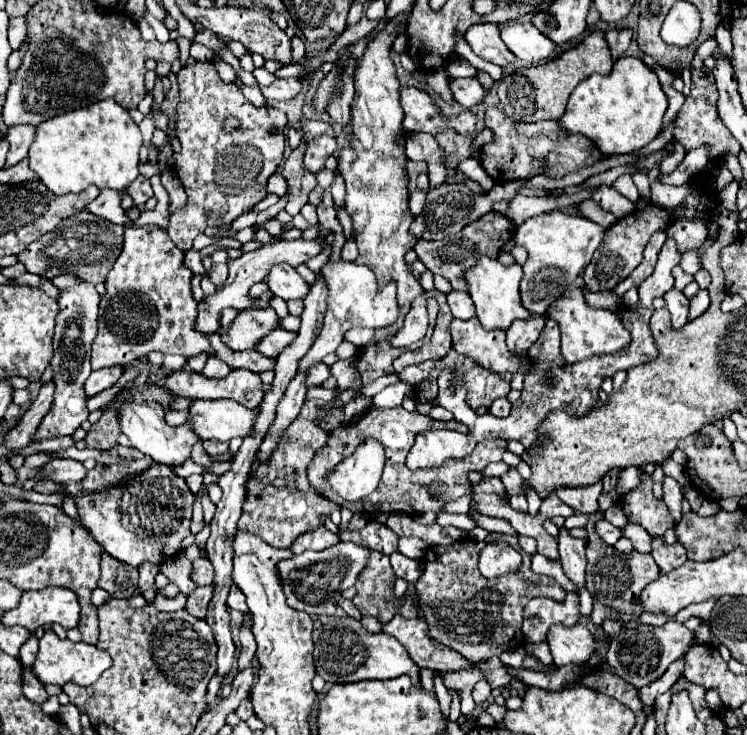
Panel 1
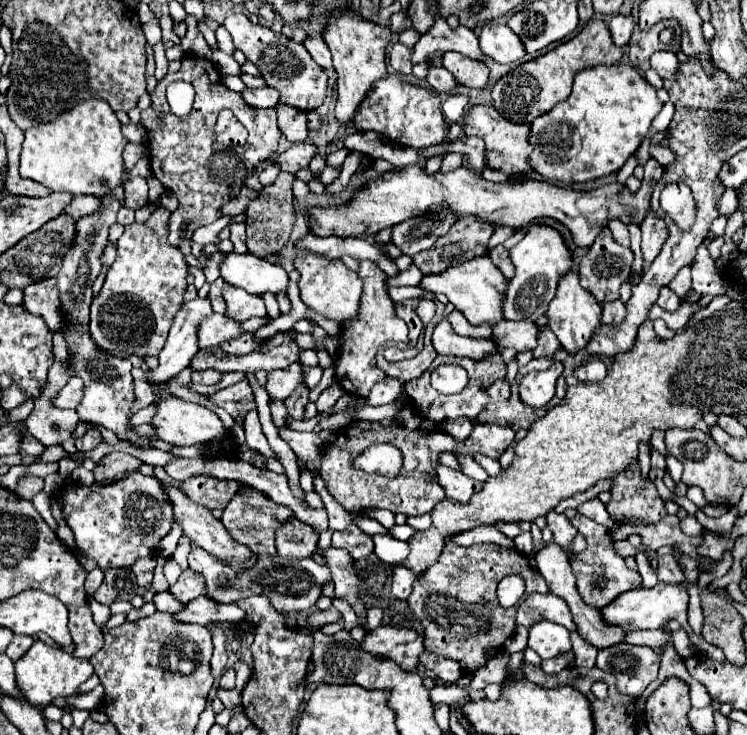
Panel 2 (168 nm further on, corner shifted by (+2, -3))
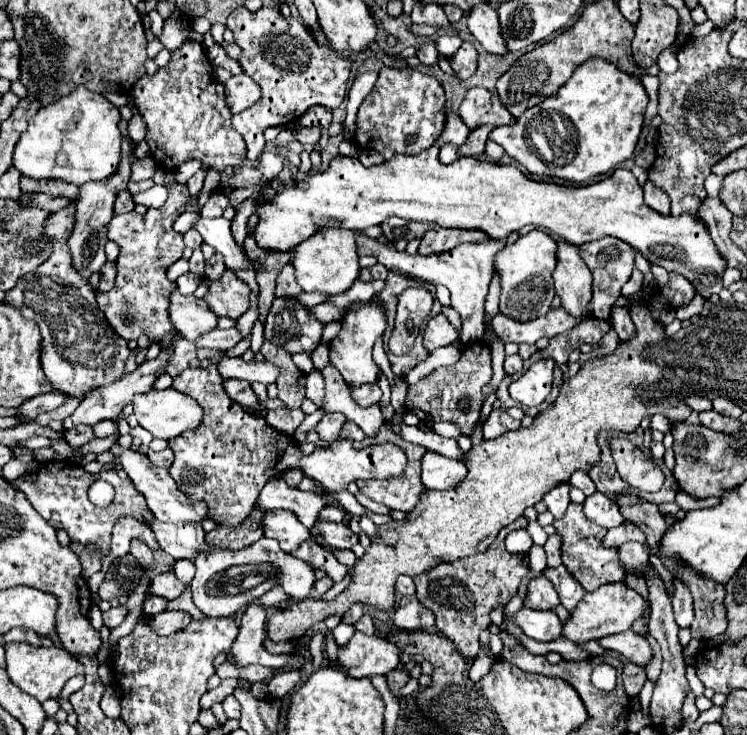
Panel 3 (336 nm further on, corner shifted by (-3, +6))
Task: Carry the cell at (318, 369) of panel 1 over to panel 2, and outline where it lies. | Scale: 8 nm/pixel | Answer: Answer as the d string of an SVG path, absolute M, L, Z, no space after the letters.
M300 363L288 365L286 369L276 369L274 373L266 375L266 391L270 399L286 399L296 385L302 383L302 369Z

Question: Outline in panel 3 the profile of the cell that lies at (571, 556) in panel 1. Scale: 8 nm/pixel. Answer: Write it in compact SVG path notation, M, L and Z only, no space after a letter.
M569 482L567 484L561 484L559 488L553 488L551 492L547 492L547 496L543 498L543 502L547 504L549 512L555 516L555 520L563 518L565 512L567 512L567 506L569 506Z

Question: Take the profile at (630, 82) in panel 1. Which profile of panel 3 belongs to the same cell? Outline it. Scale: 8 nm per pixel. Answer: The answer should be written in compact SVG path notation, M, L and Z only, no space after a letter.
M591 58L577 66L573 76L557 94L529 108L521 118L517 118L515 124L493 128L489 140L501 144L509 156L521 162L535 176L555 176L567 182L589 182L633 156L647 104L649 96L639 76L631 76L603 58Z

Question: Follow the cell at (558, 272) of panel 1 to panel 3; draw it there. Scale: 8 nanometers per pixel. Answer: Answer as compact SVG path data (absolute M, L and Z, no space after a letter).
M531 230L521 236L515 244L507 244L495 256L495 270L501 274L501 302L499 312L513 320L533 320L537 316L547 314L551 300L555 296L553 290L553 270L557 266L557 242L541 232Z

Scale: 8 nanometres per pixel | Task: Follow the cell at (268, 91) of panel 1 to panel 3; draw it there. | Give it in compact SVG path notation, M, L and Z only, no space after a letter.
M247 74L233 76L231 80L225 82L225 88L227 88L227 102L233 114L251 108L251 104L257 104L261 98L259 84Z

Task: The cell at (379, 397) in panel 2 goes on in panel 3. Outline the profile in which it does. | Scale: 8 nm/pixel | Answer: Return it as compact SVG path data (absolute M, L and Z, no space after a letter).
M363 384L351 390L351 396L359 406L371 406L381 400L381 388L377 384Z

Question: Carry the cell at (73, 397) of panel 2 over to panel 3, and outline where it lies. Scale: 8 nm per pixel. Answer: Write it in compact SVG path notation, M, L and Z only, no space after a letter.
M51 390L51 392L45 392L41 396L33 396L31 400L23 402L17 414L21 418L25 418L25 420L33 420L33 418L37 418L43 412L49 412L49 410L59 408L67 398L69 396L63 394L63 392L59 392L59 390Z

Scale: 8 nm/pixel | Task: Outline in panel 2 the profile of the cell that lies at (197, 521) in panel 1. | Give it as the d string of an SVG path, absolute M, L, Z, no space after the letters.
M182 535L182 537L179 539L179 543L175 552L172 554L172 557L183 571L189 568L187 558L190 551L191 540L185 535Z

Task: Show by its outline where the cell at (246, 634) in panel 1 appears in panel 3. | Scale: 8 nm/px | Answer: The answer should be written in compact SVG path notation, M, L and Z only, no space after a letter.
M225 678L225 680L221 680L221 684L215 690L205 692L205 696L201 698L201 708L211 708L215 702L221 702L225 696L233 694L235 688L237 688L237 678Z

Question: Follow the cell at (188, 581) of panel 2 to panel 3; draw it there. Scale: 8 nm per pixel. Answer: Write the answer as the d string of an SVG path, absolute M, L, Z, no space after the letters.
M165 572L165 574L157 574L153 578L153 594L155 596L163 596L167 600L175 600L177 596L181 596L187 590L187 584L183 584L175 572Z

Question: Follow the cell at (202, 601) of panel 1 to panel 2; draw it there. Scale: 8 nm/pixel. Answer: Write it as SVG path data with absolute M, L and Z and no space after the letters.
M168 591L156 593L154 595L154 605L156 605L158 611L164 611L164 613L176 613L176 609L182 609L182 603L176 601Z

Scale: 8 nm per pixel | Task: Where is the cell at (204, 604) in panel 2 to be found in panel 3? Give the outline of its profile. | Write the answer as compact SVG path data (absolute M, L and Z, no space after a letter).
M165 610L161 614L155 614L151 618L151 624L155 628L155 632L159 632L161 636L169 636L175 634L177 630L185 628L191 622L191 614L185 610Z

